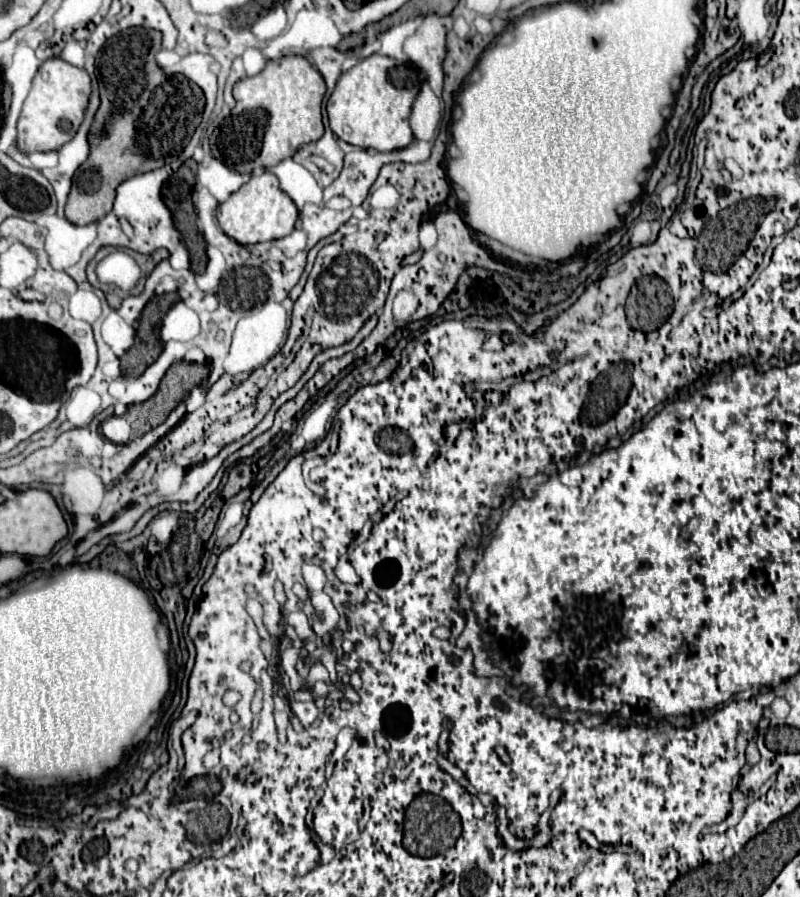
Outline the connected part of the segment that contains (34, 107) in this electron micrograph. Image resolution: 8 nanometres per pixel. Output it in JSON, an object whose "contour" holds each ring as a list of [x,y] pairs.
{"contour":[[[46,60],[32,80],[32,88],[24,100],[24,108],[18,118],[18,148],[26,154],[50,152],[70,142],[84,120],[90,92],[90,76],[84,68],[76,68],[64,60]]]}

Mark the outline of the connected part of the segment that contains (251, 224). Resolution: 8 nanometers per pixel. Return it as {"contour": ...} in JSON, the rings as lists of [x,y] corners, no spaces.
{"contour":[[[272,168],[252,170],[249,174],[250,180],[238,192],[234,192],[226,202],[222,202],[216,210],[216,220],[224,230],[224,234],[242,246],[278,240],[294,230],[298,210],[294,202],[288,198],[288,194],[280,190],[276,176],[270,170],[272,171]]]}

